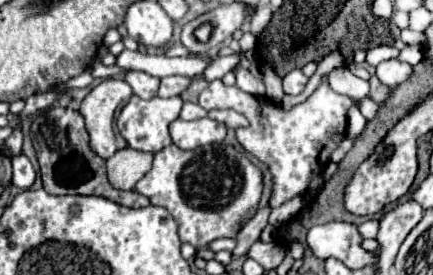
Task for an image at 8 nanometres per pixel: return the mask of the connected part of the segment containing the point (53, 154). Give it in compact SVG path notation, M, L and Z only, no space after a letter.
M52 106L44 112L40 112L30 126L34 150L40 162L40 174L44 182L44 190L54 196L64 194L92 194L108 198L116 204L128 206L128 208L144 208L150 204L150 200L138 192L122 192L110 186L106 180L106 162L92 152L92 148L86 142L86 128L84 118L80 112L70 108Z

